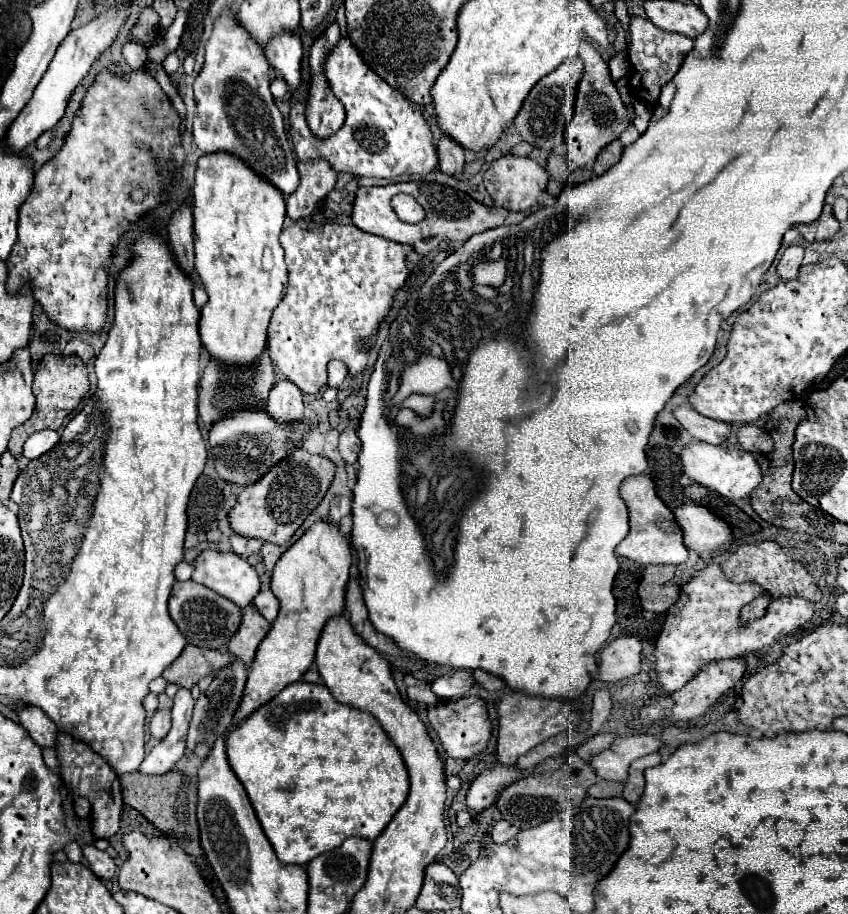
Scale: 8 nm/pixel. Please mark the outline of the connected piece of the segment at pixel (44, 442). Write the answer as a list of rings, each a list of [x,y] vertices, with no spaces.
[[[44,429],[44,431],[40,431],[40,433],[34,433],[32,437],[26,439],[22,455],[24,455],[26,459],[36,459],[36,457],[40,457],[42,453],[50,451],[58,439],[60,439],[60,435],[58,435],[56,431],[52,431],[52,429]]]

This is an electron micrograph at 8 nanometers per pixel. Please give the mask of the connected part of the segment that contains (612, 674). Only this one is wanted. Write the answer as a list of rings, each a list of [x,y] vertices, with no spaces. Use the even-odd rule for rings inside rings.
[[[622,635],[610,641],[600,653],[600,667],[594,679],[614,683],[636,675],[640,671],[640,651],[642,643],[636,635]]]

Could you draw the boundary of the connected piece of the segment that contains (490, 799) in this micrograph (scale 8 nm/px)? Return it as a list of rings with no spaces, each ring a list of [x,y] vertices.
[[[494,765],[492,769],[484,771],[482,775],[478,775],[474,779],[474,783],[470,785],[470,791],[466,795],[466,803],[474,811],[482,811],[482,809],[494,805],[502,787],[506,787],[508,783],[512,783],[520,777],[522,777],[522,771],[518,767],[514,767],[514,771],[512,771],[512,769],[504,769],[502,765]]]

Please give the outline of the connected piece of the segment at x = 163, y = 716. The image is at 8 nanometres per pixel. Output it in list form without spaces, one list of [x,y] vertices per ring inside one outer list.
[[[156,711],[150,719],[150,735],[160,741],[170,731],[170,711]]]

